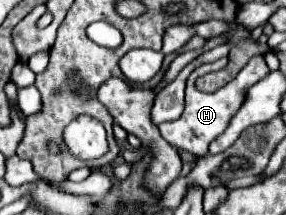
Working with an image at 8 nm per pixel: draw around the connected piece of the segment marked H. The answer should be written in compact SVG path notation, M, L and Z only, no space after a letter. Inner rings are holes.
M254 56L254 58L236 74L234 80L230 80L226 86L222 86L220 90L216 90L214 94L202 94L202 92L194 86L194 82L196 82L196 72L192 72L190 78L188 78L188 82L186 82L186 108L184 108L184 112L182 112L182 116L180 116L178 120L174 120L174 122L164 122L164 124L158 126L162 138L164 138L168 144L172 144L174 148L184 150L184 152L190 152L190 154L194 154L194 156L198 156L198 158L204 156L204 154L208 154L208 144L210 144L210 140L214 140L216 136L220 136L220 134L226 130L230 118L232 118L232 116L238 112L238 108L242 106L248 88L250 88L252 84L256 84L258 80L262 80L262 76L266 76L266 72L270 72L270 70L268 70L264 58L262 58L262 56Z

